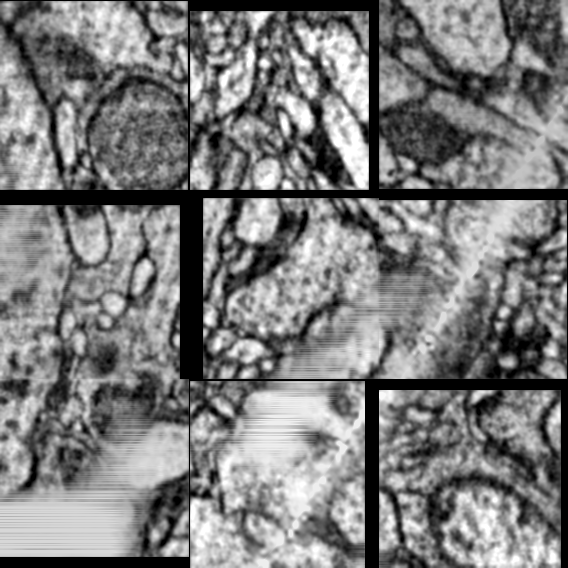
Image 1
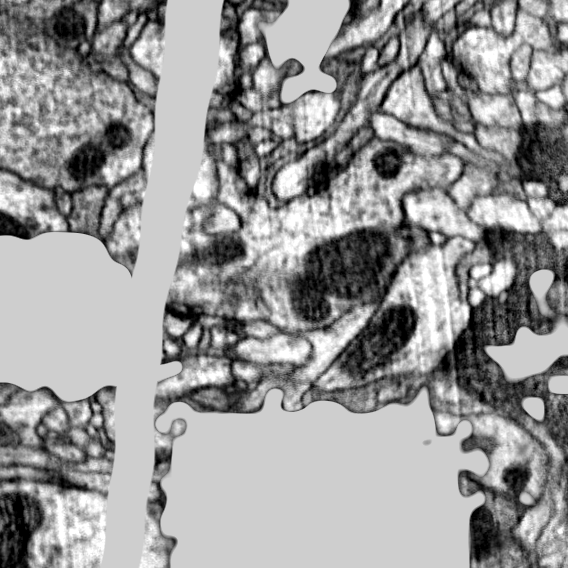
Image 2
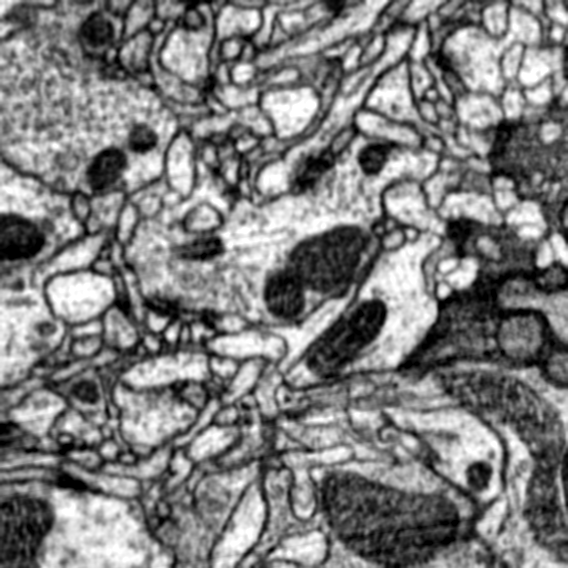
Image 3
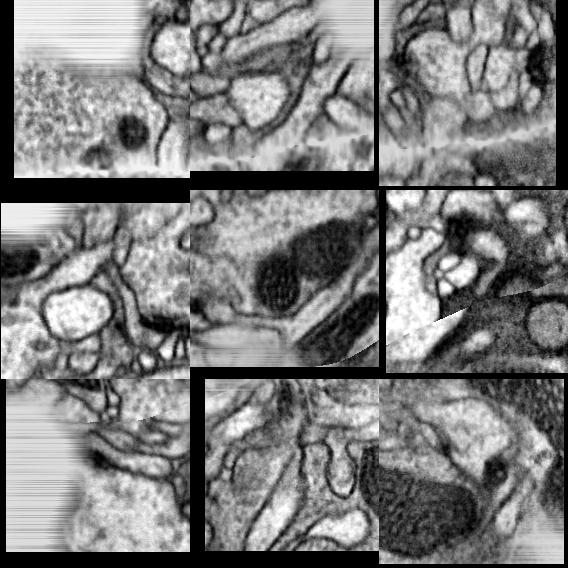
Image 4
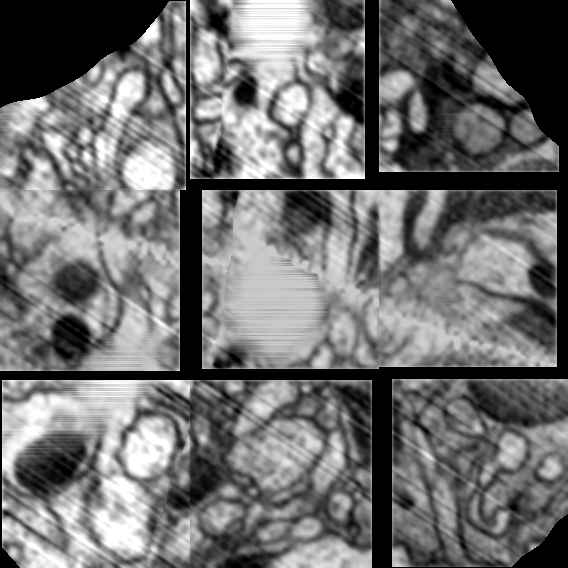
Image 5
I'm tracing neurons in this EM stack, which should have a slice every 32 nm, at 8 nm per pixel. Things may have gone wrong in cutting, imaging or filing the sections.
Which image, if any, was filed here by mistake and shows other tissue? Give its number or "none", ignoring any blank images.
1

